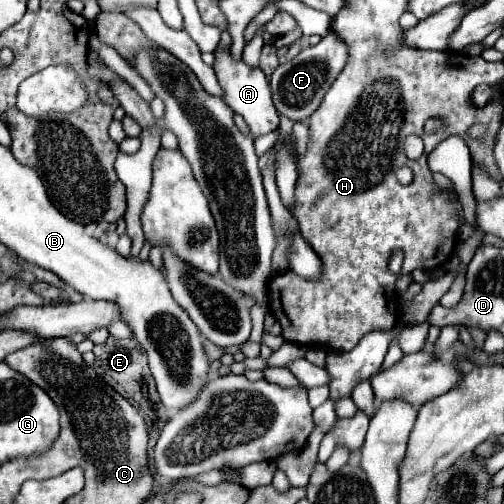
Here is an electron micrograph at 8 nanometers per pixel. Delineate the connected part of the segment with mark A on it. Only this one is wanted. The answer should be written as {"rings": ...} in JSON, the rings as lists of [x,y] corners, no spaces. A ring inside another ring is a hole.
{"rings":[[[225,51],[225,53],[217,53],[215,73],[217,73],[217,81],[219,81],[219,85],[225,93],[225,103],[233,109],[233,113],[237,113],[245,119],[245,123],[251,129],[253,139],[257,139],[261,135],[267,135],[267,133],[271,133],[279,127],[279,115],[277,115],[277,109],[271,101],[269,83],[267,83],[265,75],[259,67],[255,69],[255,67],[245,65],[243,61],[233,61],[229,51]]]}

